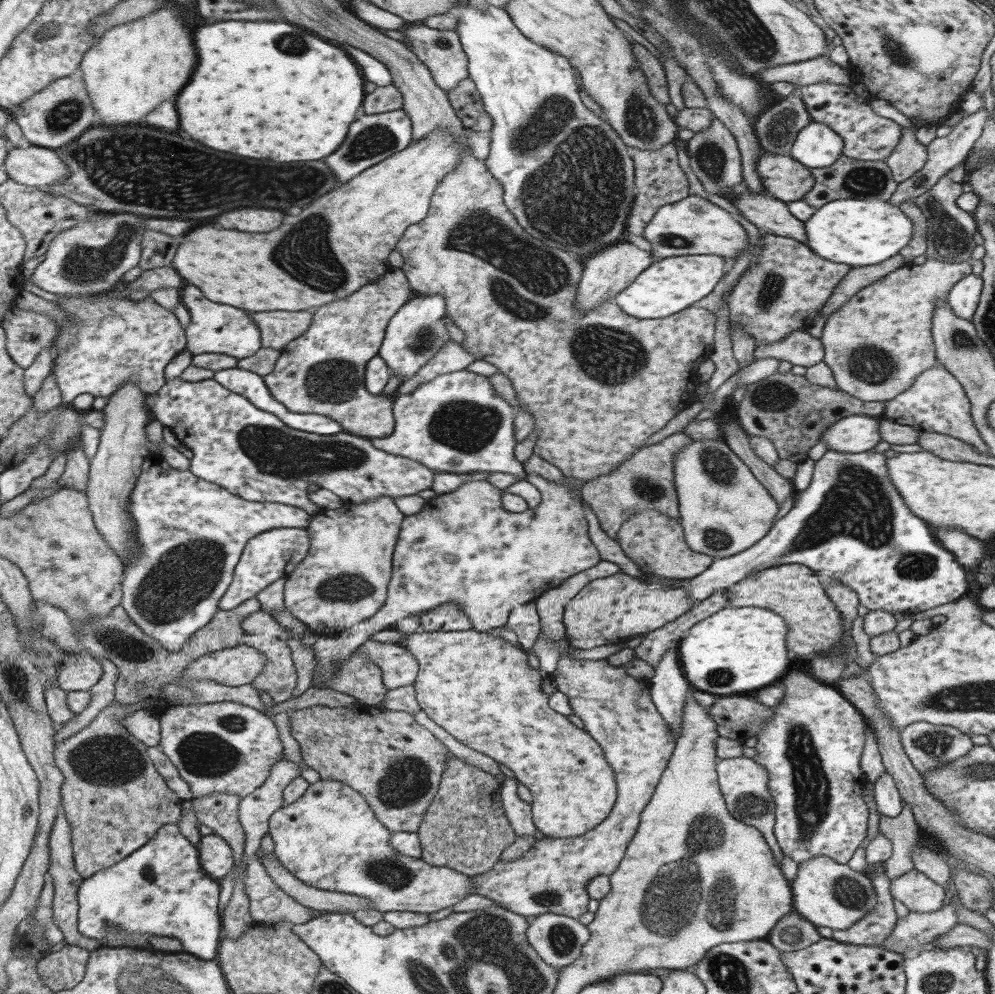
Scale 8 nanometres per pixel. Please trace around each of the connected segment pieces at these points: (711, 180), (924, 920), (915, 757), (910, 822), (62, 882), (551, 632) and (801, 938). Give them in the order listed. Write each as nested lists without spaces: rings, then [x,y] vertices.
[[[715,117],[711,118],[709,128],[701,131],[693,135],[685,148],[691,172],[701,182],[707,194],[729,199],[733,196],[733,188],[742,182],[741,156],[738,154],[735,140],[731,132]]]
[[[951,904],[943,905],[933,912],[908,911],[907,915],[896,917],[896,920],[881,946],[889,952],[901,955],[932,941],[957,924]]]
[[[913,722],[907,724],[905,728],[899,731],[901,746],[903,752],[907,755],[913,769],[917,771],[921,777],[927,774],[927,771],[935,771],[944,765],[954,762],[955,758],[961,758],[963,754],[967,754],[973,743],[969,735],[959,732],[953,726],[932,725],[929,722]]]
[[[904,803],[901,812],[889,818],[877,811],[878,833],[891,841],[892,853],[885,861],[885,874],[891,879],[914,868],[911,863],[911,850],[920,840],[921,832],[914,821],[911,809]]]
[[[60,807],[55,814],[55,820],[53,820],[53,826],[49,830],[49,836],[47,840],[47,848],[49,853],[49,862],[47,875],[49,876],[53,891],[52,900],[52,920],[54,924],[59,927],[62,932],[62,936],[67,945],[82,945],[85,944],[83,937],[77,932],[76,920],[77,920],[77,888],[79,888],[82,877],[74,869],[74,862],[72,859],[72,846],[70,842],[71,828],[67,824],[67,818]]]
[[[600,560],[600,562],[566,578],[555,588],[545,590],[533,600],[540,624],[538,638],[560,640],[563,637],[561,623],[562,612],[568,600],[571,600],[587,582],[596,578],[605,578],[619,573],[619,566]]]
[[[791,910],[775,922],[765,940],[781,952],[790,953],[817,942],[820,936],[815,930],[814,924]]]

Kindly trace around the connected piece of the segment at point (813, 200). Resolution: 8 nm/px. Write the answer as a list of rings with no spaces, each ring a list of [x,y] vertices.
[[[840,155],[831,166],[825,166],[825,168],[809,168],[809,171],[811,171],[815,182],[813,182],[811,190],[802,197],[802,200],[807,205],[815,208],[819,208],[835,199],[883,199],[887,201],[898,185],[892,179],[890,168],[884,161],[855,160],[854,158]]]

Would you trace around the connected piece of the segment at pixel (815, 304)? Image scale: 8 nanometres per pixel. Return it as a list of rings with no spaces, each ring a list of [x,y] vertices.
[[[764,233],[761,235],[763,246],[755,266],[747,268],[741,274],[725,298],[725,331],[731,334],[731,327],[741,325],[743,331],[755,341],[755,346],[775,342],[793,330],[801,330],[807,324],[809,316],[813,318],[820,312],[851,268],[815,255],[807,245],[793,238]]]

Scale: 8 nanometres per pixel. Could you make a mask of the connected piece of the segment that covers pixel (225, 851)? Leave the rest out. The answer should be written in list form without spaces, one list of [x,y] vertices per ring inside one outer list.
[[[214,833],[201,836],[197,849],[199,864],[212,879],[221,878],[232,869],[231,848],[220,836]]]

